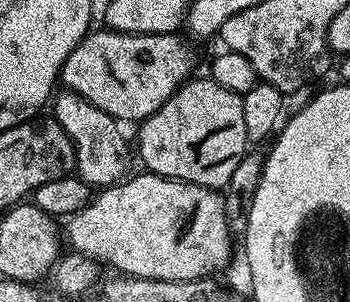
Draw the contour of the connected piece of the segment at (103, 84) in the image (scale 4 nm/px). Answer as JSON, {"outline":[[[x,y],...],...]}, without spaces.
{"outline":[[[91,30],[82,38],[80,45],[68,53],[68,61],[64,61],[62,66],[60,83],[65,90],[74,91],[86,98],[97,109],[110,114],[117,121],[127,119],[128,122],[137,124],[156,113],[156,109],[160,109],[164,101],[171,99],[179,87],[195,74],[194,55],[190,52],[189,45],[181,39],[181,34],[101,30]]]}

